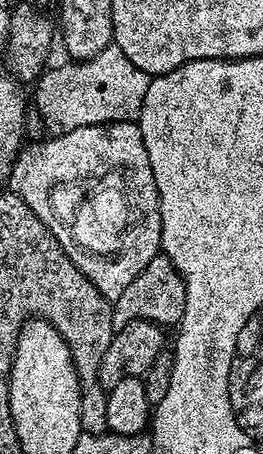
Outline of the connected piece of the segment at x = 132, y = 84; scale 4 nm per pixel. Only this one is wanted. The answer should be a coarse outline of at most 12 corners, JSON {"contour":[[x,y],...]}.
{"contour":[[115,42],[41,72],[49,137],[139,119],[151,76]]}

